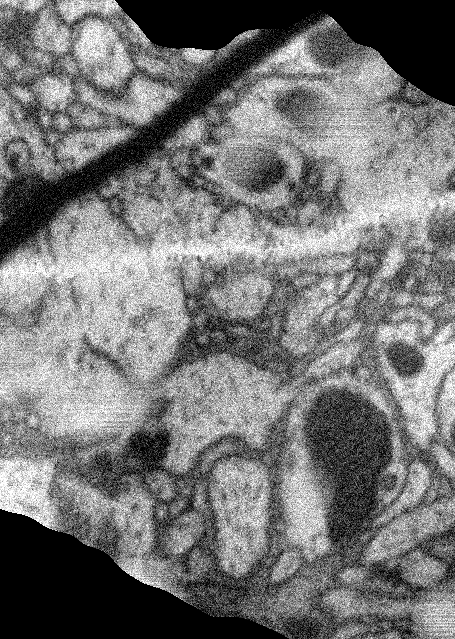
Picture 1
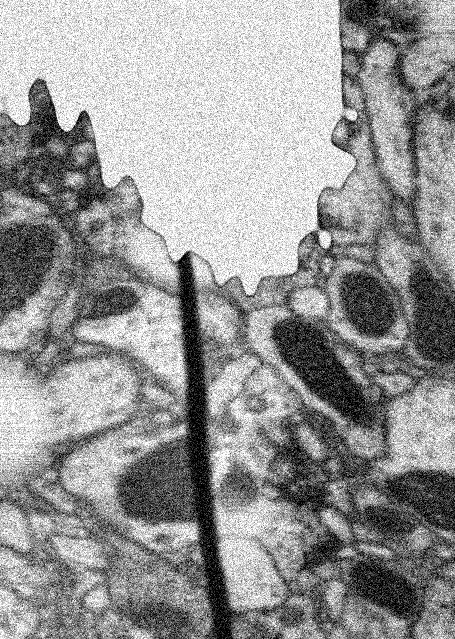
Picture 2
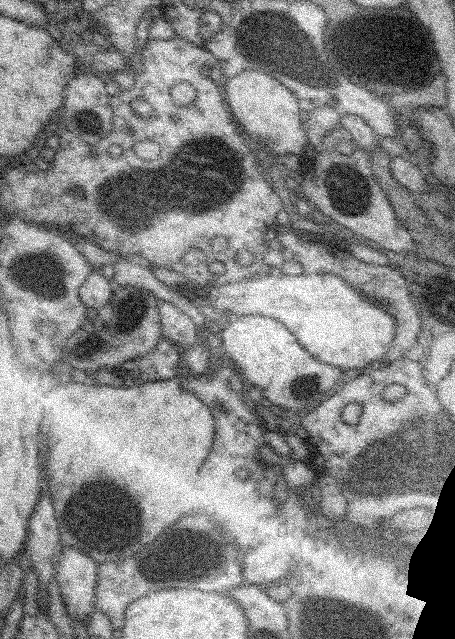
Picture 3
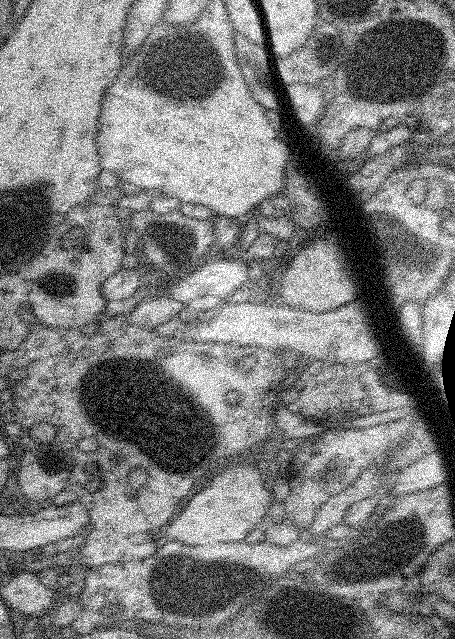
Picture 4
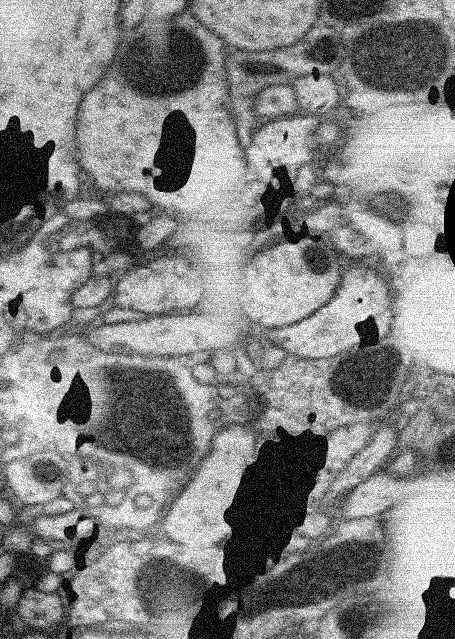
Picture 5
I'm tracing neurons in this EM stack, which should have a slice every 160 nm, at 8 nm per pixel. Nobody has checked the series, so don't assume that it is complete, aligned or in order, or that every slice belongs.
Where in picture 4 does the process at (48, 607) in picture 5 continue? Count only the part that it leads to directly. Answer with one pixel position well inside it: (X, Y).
(23, 593)

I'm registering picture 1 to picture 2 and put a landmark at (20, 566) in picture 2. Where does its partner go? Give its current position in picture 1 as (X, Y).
(356, 614)

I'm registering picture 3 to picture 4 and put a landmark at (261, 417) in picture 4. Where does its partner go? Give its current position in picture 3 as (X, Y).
(266, 220)

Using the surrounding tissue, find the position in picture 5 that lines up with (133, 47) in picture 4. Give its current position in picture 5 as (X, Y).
(114, 55)

